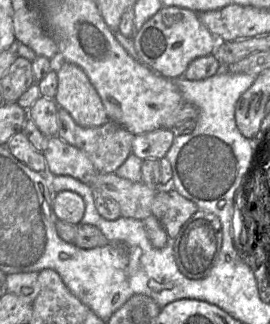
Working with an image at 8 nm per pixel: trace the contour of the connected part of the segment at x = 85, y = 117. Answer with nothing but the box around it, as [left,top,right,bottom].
[55,61,109,127]

